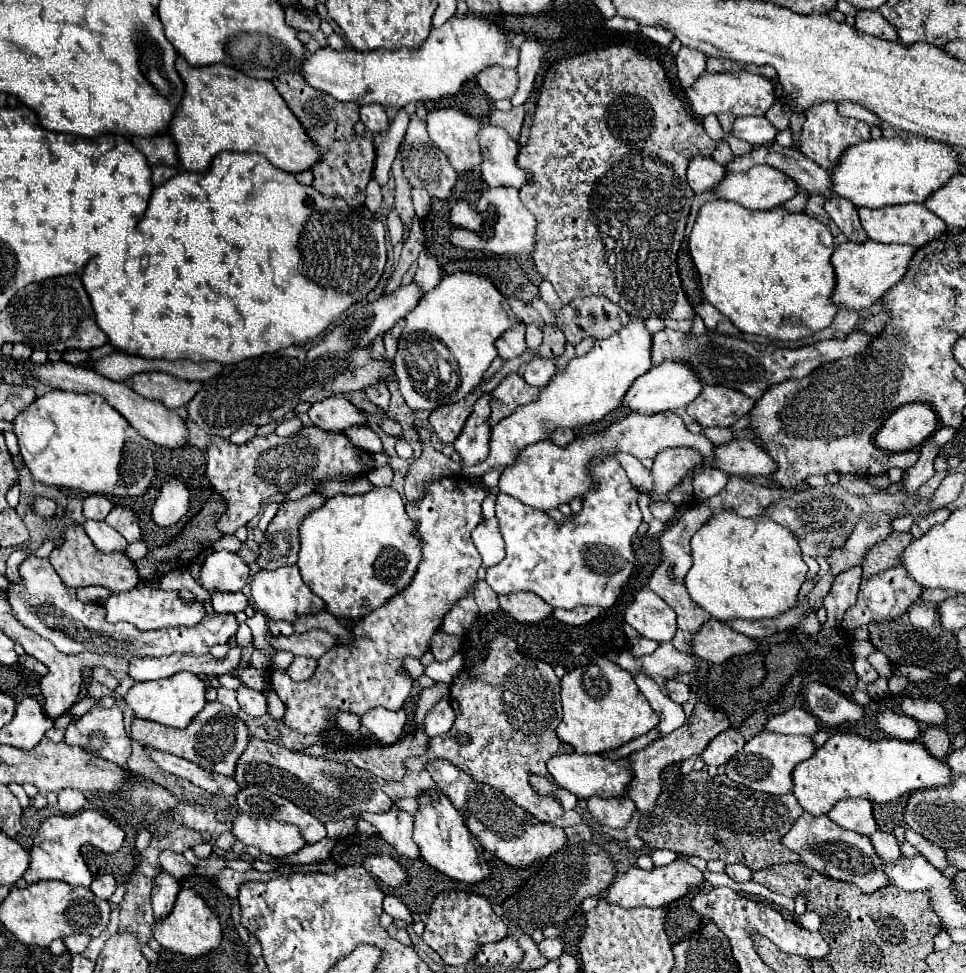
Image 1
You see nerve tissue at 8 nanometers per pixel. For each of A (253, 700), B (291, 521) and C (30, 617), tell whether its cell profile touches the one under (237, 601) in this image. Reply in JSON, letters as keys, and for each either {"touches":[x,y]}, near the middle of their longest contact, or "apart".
{"A":"apart","B":"apart","C":{"touches":[224,613]}}

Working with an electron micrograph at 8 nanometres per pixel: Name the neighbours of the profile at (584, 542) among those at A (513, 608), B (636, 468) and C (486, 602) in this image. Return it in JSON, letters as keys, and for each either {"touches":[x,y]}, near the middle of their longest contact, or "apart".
{"A":{"touches":[530,593]},"B":{"touches":[626,473]},"C":{"touches":[490,588]}}

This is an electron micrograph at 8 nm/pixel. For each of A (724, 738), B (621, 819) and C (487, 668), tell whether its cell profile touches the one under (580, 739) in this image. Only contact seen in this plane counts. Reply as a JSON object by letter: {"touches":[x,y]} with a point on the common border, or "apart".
{"A":"apart","B":"apart","C":{"touches":[561,719]}}

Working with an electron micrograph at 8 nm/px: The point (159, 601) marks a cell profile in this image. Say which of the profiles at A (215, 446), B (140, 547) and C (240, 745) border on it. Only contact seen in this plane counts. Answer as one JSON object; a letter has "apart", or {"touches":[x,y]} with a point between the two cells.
{"A":"apart","B":"apart","C":"apart"}

